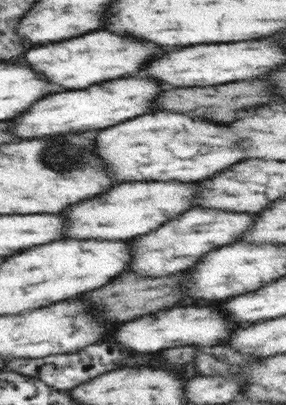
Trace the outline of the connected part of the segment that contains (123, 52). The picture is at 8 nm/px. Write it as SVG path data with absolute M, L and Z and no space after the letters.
M99 30L99 32L83 34L79 38L69 38L63 42L49 44L49 46L33 48L25 52L25 56L19 58L19 62L27 65L37 74L41 74L45 80L57 86L63 86L65 90L81 90L91 84L99 84L99 82L113 80L113 78L123 78L125 74L137 72L137 68L145 66L159 54L161 54L161 48L151 48L133 38L121 38L107 30Z

